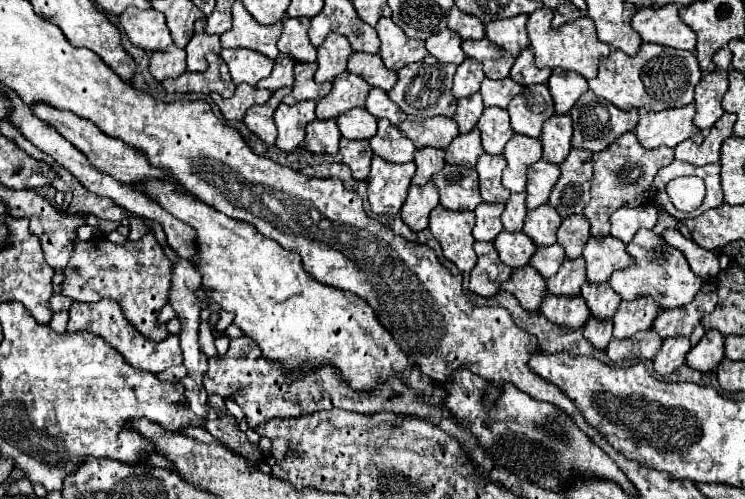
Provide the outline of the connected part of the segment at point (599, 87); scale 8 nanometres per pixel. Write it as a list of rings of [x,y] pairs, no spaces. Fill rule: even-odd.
[[[642,43],[640,51],[630,57],[622,51],[610,51],[608,57],[600,59],[598,65],[598,75],[594,79],[588,81],[590,89],[604,97],[606,101],[610,101],[612,105],[620,107],[620,109],[628,109],[628,107],[644,107],[648,111],[664,111],[664,109],[674,109],[674,107],[684,107],[688,103],[694,101],[694,87],[696,83],[700,83],[700,65],[698,59],[692,51],[680,51],[680,49],[672,49],[672,47],[664,47],[664,45],[656,45],[656,43]]]

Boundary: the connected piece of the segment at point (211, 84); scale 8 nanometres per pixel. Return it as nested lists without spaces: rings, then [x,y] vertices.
[[[208,53],[208,69],[204,73],[182,73],[176,79],[164,79],[164,89],[168,93],[220,93],[224,99],[234,95],[236,85],[230,79],[228,67],[220,55]]]

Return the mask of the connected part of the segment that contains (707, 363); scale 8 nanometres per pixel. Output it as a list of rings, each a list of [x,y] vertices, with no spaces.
[[[706,331],[704,337],[686,355],[686,365],[696,371],[712,371],[724,359],[724,335]]]

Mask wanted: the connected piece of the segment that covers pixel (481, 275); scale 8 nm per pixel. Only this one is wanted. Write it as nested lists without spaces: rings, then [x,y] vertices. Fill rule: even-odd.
[[[476,241],[474,251],[478,255],[478,263],[470,271],[470,291],[482,297],[494,297],[512,269],[500,261],[498,251],[490,241]]]

